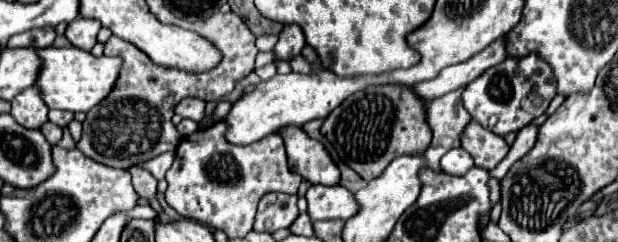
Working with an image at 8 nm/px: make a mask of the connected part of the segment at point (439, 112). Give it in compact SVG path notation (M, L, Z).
M457 89L453 93L447 93L445 97L437 97L425 103L427 125L433 131L433 141L425 153L425 161L437 173L443 171L439 165L439 159L449 149L459 147L459 135L463 133L463 127L471 119L465 107L461 105L461 93L463 89Z

